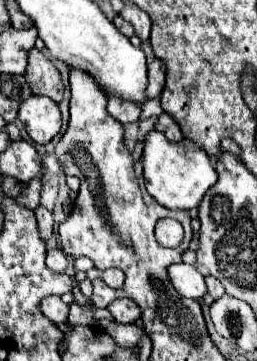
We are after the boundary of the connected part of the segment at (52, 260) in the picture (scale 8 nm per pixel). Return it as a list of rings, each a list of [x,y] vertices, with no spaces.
[[[55,248],[55,250],[47,250],[47,260],[45,260],[45,264],[53,270],[53,272],[65,272],[65,268],[67,268],[67,256],[59,250],[59,248]]]

